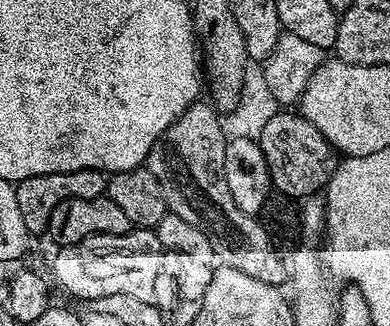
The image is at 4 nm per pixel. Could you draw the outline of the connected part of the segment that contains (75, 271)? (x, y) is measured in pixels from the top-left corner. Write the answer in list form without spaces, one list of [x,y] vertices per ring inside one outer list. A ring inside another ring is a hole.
[[[133,228],[126,234],[95,234],[81,242],[69,242],[59,247],[56,259],[52,262],[51,277],[60,281],[60,286],[68,294],[76,298],[91,300],[102,296],[125,294],[134,296],[138,300],[153,301],[156,287],[162,277],[160,269],[164,266],[165,251],[162,249],[158,236],[148,228]]]

